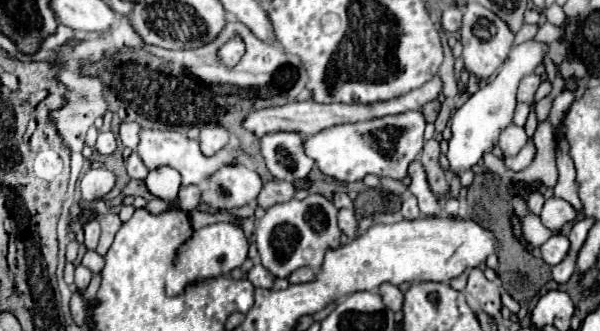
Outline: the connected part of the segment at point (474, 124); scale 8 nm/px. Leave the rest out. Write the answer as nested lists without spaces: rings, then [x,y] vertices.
[[[530,39],[522,45],[514,45],[506,61],[502,63],[500,71],[486,83],[480,83],[478,91],[472,93],[460,109],[456,109],[456,113],[452,115],[452,127],[450,127],[452,137],[448,141],[448,153],[446,153],[450,163],[448,171],[452,175],[470,171],[484,157],[486,151],[494,149],[500,131],[512,123],[512,115],[516,107],[516,89],[520,79],[534,73],[534,69],[544,61],[546,55],[548,55],[548,45],[536,39]]]

